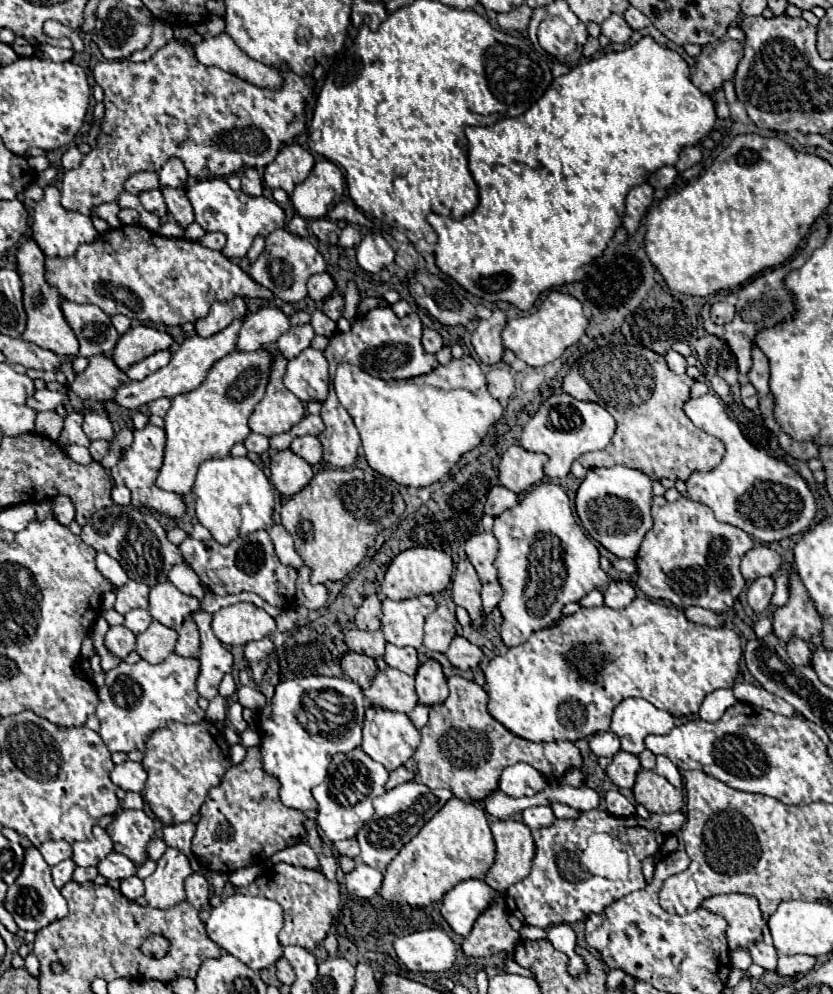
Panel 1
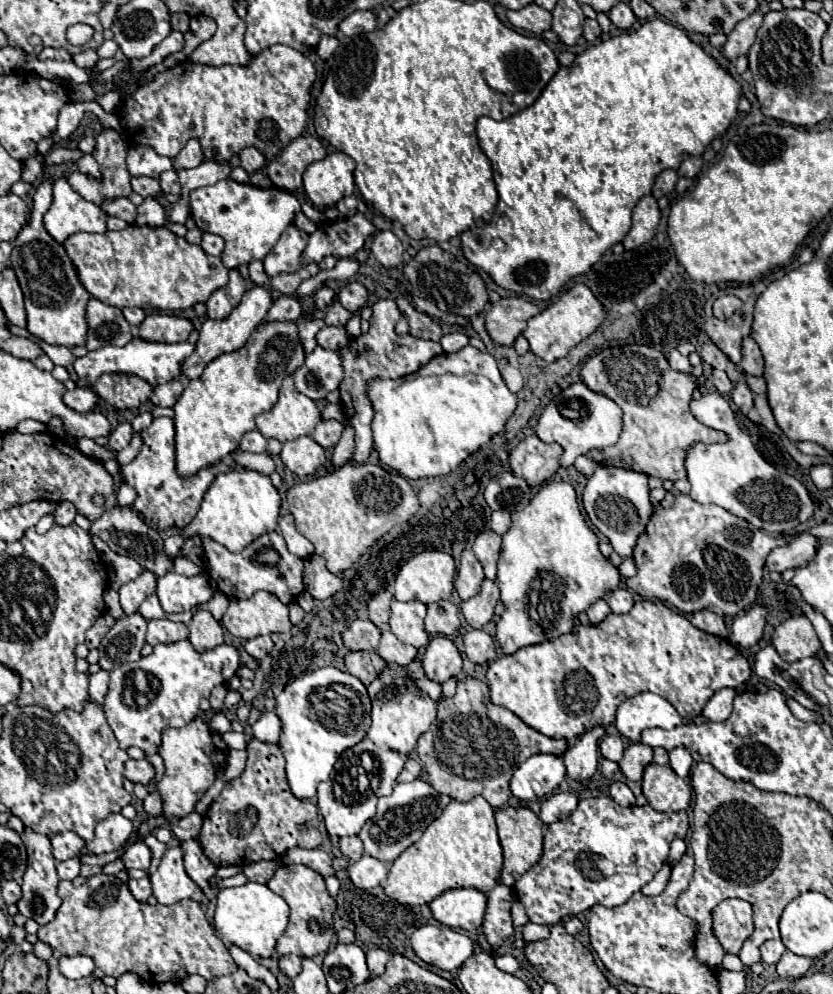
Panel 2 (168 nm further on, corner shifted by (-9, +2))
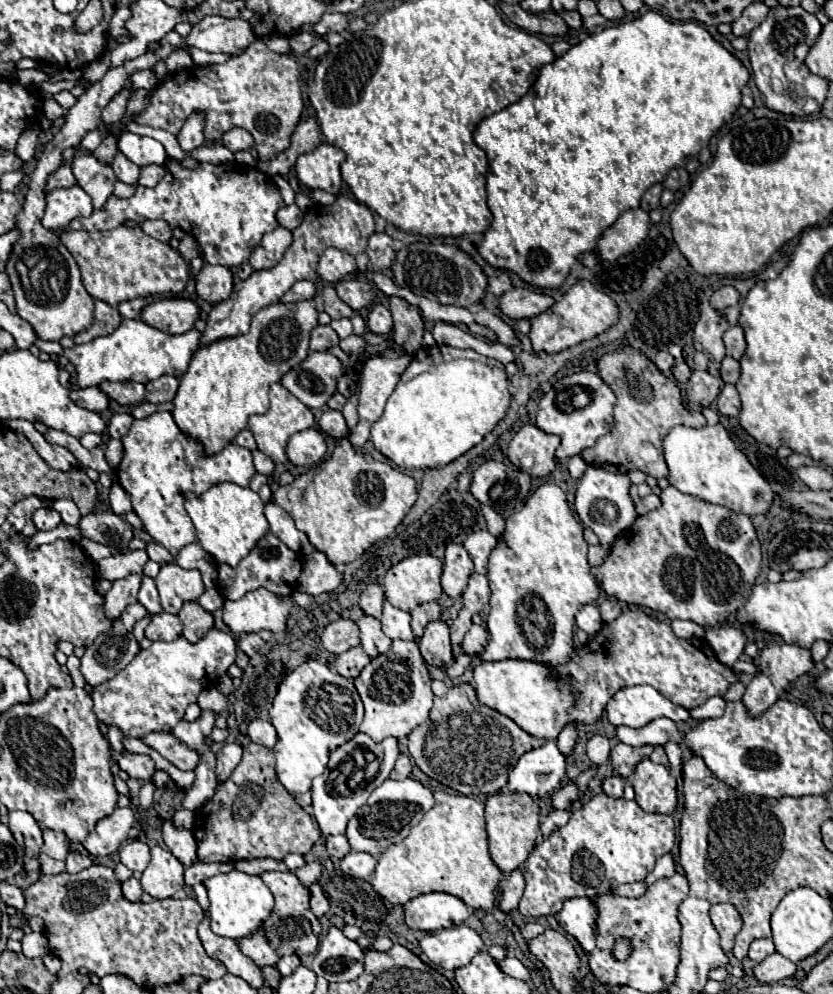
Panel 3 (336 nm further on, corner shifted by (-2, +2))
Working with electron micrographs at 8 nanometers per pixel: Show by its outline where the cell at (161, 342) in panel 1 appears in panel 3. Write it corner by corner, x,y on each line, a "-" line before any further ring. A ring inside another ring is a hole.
162,298
146,304
142,310
142,320
168,334
188,332
200,316
200,308
188,298

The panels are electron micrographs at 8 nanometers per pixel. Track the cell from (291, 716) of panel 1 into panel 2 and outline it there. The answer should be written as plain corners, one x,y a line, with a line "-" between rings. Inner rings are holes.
325,666
290,681
277,696
275,714
283,724
279,748
287,760
289,786
299,800
309,800
315,798
319,782
329,780
337,756
365,738
371,724
371,700
359,678

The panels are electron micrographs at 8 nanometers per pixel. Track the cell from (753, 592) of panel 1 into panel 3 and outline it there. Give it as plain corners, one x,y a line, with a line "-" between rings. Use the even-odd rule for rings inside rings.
718,626
706,632
706,642
714,648
714,654
722,664
732,666
744,652
744,632
740,626

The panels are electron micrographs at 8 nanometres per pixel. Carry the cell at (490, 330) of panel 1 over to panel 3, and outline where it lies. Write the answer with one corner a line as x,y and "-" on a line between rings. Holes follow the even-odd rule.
516,288
516,290
508,290
506,294
500,296
500,310
514,320
520,318
534,318
538,314
542,314
544,310
548,310
554,304
554,298
542,292
534,292
534,290
526,290
526,288

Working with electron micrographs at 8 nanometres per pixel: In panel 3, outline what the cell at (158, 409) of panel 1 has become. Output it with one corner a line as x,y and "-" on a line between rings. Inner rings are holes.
160,376
158,380
152,380
146,384
146,400
154,402
154,404
172,402
176,390
178,390
176,376

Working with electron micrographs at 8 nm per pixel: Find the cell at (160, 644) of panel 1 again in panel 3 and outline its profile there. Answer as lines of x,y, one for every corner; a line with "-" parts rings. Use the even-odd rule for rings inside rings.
160,612
160,614
152,614
150,624
146,626
146,638
148,640
174,640
182,634
182,622
176,614
168,614
168,612

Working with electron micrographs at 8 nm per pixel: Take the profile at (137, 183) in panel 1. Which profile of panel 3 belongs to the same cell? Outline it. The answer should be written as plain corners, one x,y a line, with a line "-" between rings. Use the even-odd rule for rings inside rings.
124,132
118,138
118,148
126,154
126,158
130,158
138,166
146,166
146,164
160,164
162,166
168,158
164,146
158,140
138,136
132,132

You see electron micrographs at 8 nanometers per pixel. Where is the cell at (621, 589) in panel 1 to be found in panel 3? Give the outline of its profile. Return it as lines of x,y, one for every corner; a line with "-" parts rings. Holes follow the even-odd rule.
606,598
606,600
602,600
600,602
600,616
602,616
602,620
608,624
608,622
612,622
612,620
616,620
618,616
620,616
620,604
616,602
616,600
612,600
612,598

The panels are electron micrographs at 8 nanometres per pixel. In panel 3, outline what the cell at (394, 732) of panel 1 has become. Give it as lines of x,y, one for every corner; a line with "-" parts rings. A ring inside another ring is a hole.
394,640
390,650
372,658
372,662
354,680
354,686
364,702
360,732
368,734
376,742
384,740
386,736
406,738
416,726
426,722
434,698
430,682
428,666
422,660
416,640

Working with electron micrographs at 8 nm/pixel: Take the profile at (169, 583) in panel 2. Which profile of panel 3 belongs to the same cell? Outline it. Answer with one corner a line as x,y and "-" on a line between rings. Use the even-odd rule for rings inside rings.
162,564
156,576
156,586
160,592
160,604
164,612
178,614
182,604
188,600
198,600
204,592
202,576
198,570
184,570
178,564

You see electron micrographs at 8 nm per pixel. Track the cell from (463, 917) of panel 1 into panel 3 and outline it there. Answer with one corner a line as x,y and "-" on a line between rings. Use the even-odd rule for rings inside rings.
432,892
416,896
404,904
404,922
412,930
436,932
462,924
470,916
468,906
450,894

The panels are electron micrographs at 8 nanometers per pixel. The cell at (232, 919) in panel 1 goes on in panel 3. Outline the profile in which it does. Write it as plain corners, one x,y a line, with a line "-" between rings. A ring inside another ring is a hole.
230,870
226,874
216,874
204,880
210,898
210,920
212,932
218,936
240,940
258,930
258,926
270,916
274,908
274,896
260,876
252,876
240,870

